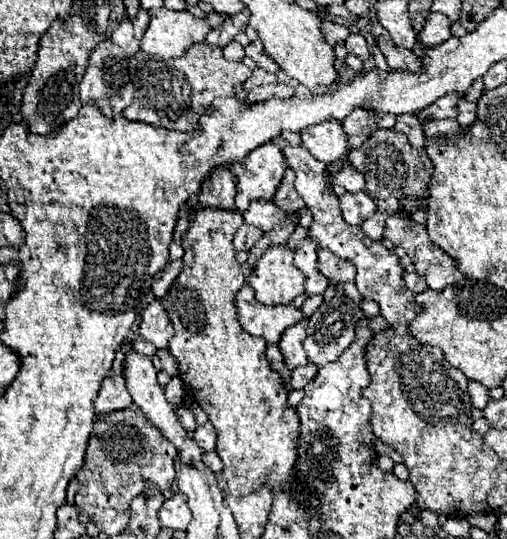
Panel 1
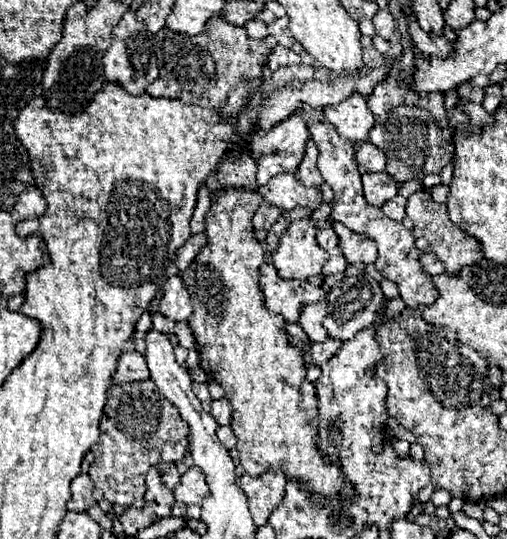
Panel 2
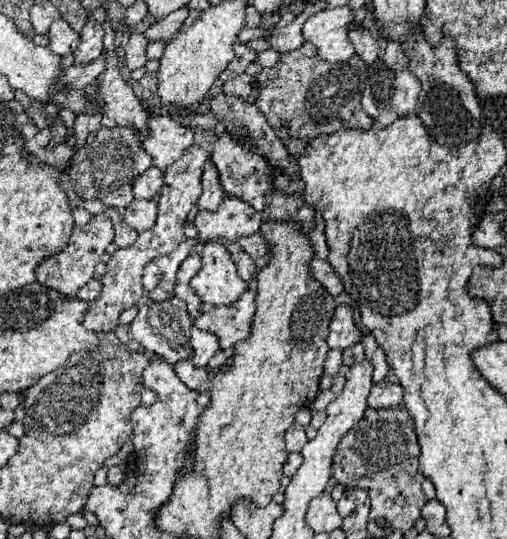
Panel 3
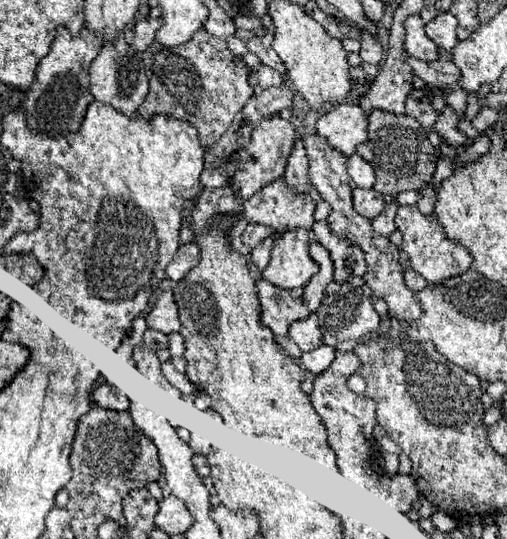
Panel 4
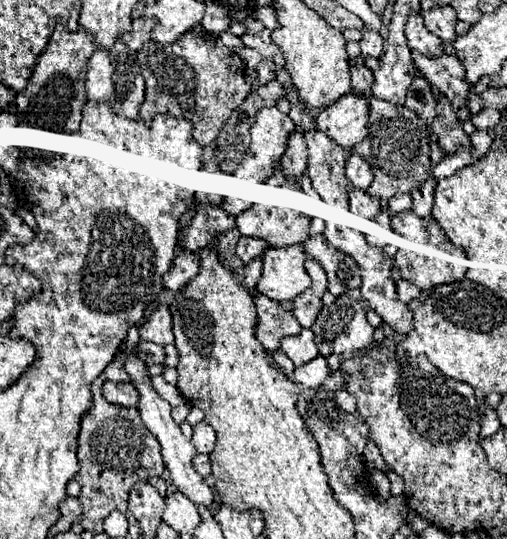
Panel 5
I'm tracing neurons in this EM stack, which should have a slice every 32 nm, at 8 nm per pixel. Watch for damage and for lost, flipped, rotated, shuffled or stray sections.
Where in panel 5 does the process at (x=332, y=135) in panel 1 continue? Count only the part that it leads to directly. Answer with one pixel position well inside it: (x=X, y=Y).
(x=346, y=121)

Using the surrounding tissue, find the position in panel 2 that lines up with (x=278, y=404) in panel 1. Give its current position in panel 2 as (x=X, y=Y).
(x=295, y=382)

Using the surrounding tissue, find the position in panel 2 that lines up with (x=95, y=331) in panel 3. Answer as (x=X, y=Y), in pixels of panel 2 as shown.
(x=424, y=305)

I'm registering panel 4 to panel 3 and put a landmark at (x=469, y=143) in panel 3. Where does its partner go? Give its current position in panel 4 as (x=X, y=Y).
(x=40, y=126)

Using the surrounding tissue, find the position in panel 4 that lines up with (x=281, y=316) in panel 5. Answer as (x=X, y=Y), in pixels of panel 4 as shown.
(x=287, y=303)

